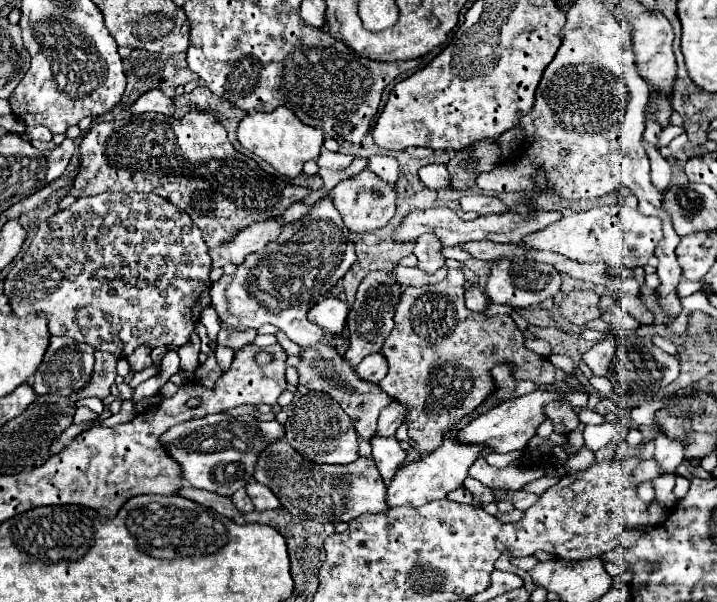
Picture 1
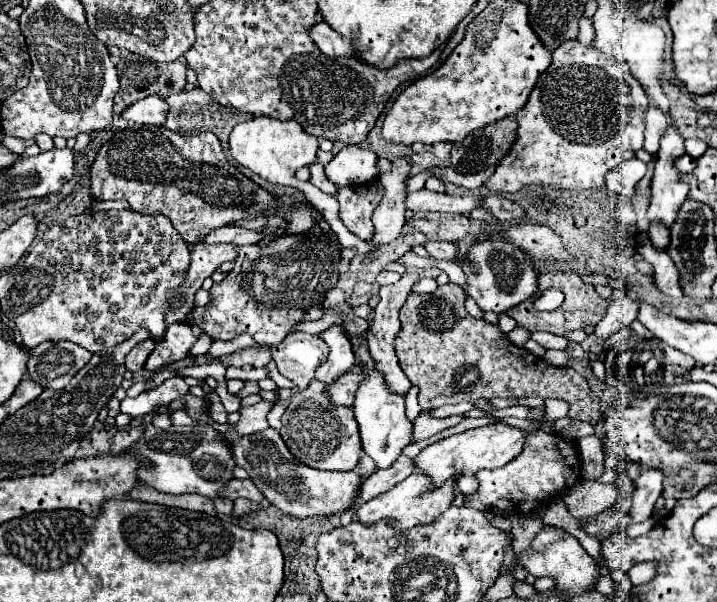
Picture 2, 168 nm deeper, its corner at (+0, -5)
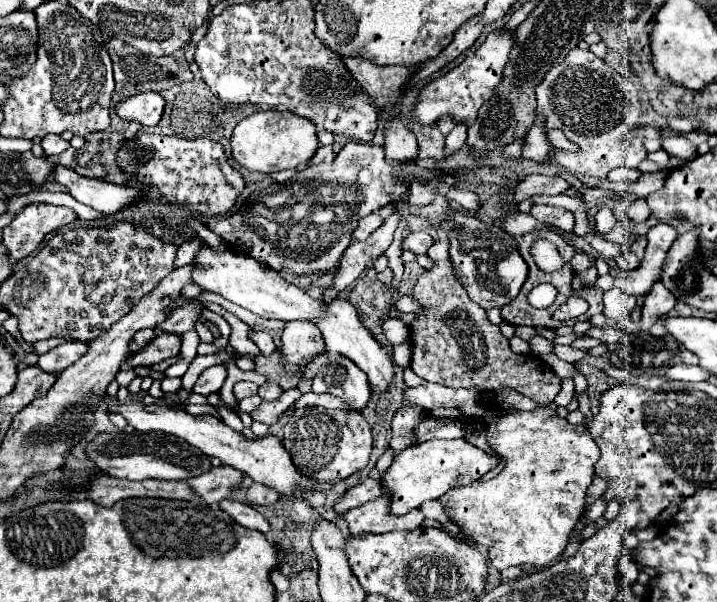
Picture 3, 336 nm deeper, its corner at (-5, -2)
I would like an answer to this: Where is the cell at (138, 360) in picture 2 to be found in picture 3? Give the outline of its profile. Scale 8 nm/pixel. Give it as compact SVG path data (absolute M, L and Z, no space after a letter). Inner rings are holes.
M145 327L143 331L137 331L137 333L135 333L135 339L131 339L131 343L129 343L129 351L131 351L131 353L137 353L137 351L143 349L153 337L155 337L155 331L149 329L149 327Z

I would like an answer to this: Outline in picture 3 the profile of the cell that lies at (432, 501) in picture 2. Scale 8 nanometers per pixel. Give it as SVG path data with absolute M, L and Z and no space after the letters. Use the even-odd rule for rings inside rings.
M381 495L375 501L369 501L365 505L359 505L343 515L349 527L349 535L361 535L361 533L389 533L395 529L413 531L413 527L419 527L423 523L423 513L419 509L409 511L407 515L395 517L389 513L391 499L387 495Z

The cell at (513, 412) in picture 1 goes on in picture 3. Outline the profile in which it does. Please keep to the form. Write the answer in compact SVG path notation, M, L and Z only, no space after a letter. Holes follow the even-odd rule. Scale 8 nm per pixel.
M431 439L427 443L417 443L395 455L389 469L381 475L381 485L385 493L391 497L391 513L403 515L409 513L411 509L417 509L421 503L429 499L441 497L453 487L481 479L495 465L497 465L495 457L487 455L483 449L471 445L465 439L455 441Z

